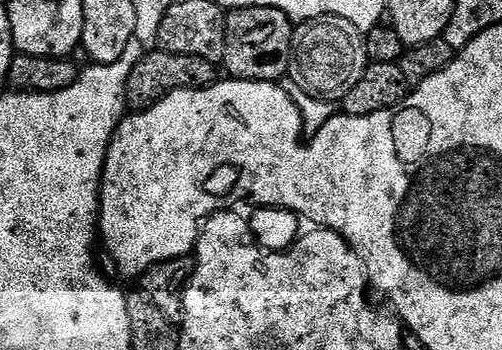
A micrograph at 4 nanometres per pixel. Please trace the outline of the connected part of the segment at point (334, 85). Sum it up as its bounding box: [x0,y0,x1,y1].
[290,16,369,102]

